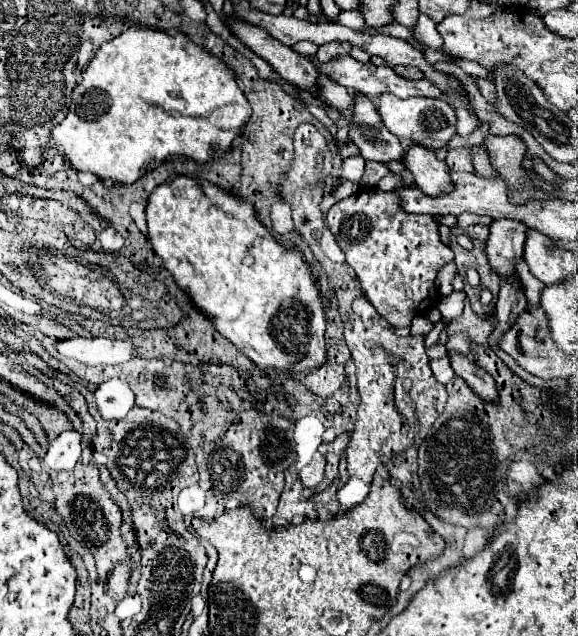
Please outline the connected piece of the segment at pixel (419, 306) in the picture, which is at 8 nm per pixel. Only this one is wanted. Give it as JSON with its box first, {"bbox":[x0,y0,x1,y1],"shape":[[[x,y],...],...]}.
{"bbox":[326,190,454,328],"shape":[[[360,190],[346,200],[334,204],[326,214],[328,226],[338,242],[338,246],[346,254],[346,262],[356,272],[366,298],[378,310],[378,314],[392,326],[392,328],[408,328],[412,318],[424,314],[430,304],[436,302],[436,274],[440,266],[454,260],[454,252],[440,242],[438,224],[428,214],[408,214],[402,208],[402,200],[396,192],[382,192],[382,190]]]}

